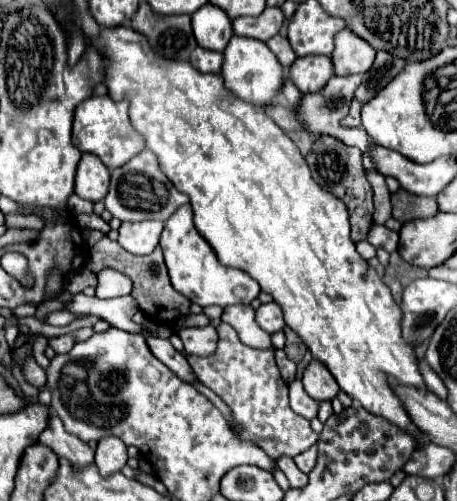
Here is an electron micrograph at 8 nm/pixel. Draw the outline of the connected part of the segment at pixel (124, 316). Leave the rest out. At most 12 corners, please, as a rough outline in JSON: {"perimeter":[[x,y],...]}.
{"perimeter":[[77,294],[67,310],[97,316],[119,330],[141,332],[131,296],[99,300]]}

